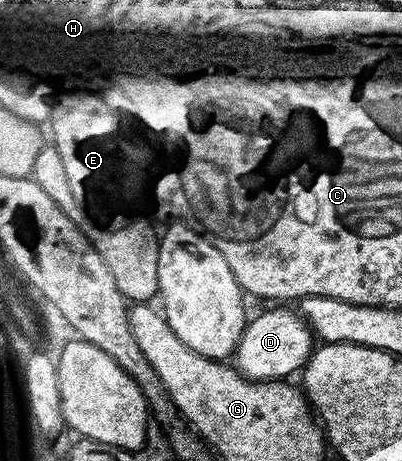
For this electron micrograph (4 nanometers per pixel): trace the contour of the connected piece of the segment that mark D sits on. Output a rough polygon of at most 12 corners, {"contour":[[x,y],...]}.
{"contour":[[284,306],[244,325],[234,367],[284,380],[314,351],[312,329]]}

